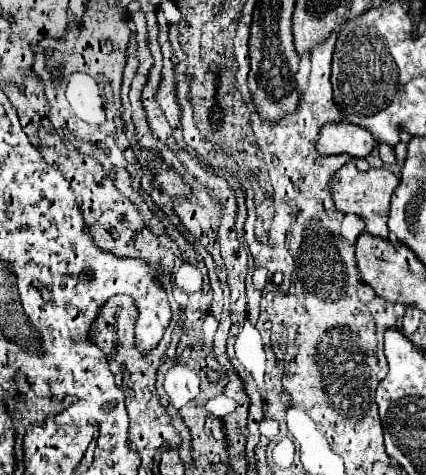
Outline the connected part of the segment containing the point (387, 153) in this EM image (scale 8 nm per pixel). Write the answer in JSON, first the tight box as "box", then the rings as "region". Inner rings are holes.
{"box":[377,143,395,165],"region":[[[379,143],[377,151],[379,151],[379,157],[381,157],[381,161],[383,161],[385,165],[395,165],[395,149],[393,149],[391,145]]]}

